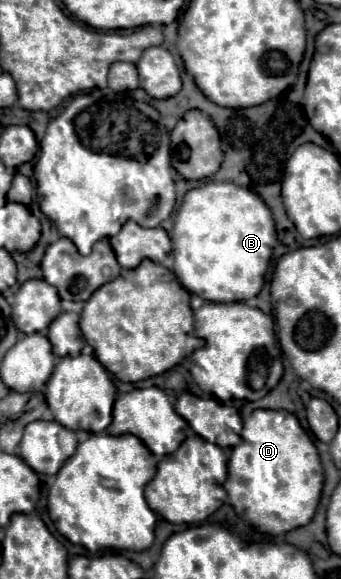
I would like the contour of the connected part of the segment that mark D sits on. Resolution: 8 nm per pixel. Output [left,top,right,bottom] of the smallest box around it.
[224,409,322,537]

